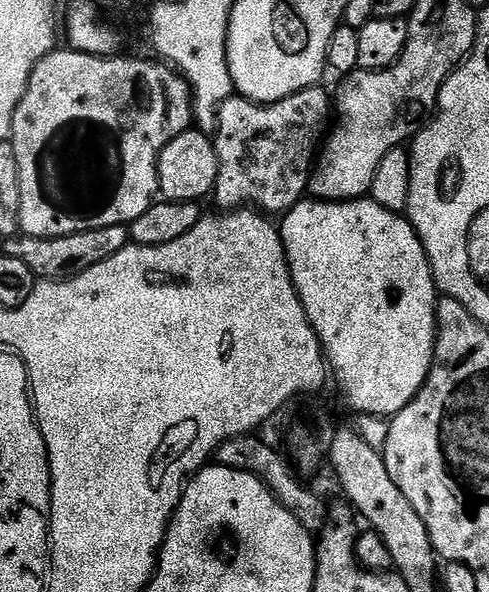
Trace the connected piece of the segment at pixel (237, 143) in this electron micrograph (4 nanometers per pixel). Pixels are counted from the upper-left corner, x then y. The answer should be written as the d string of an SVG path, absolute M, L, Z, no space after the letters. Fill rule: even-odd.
M322 86L305 88L275 104L256 104L244 96L231 96L218 106L218 119L212 132L218 159L218 177L214 183L212 200L215 200L222 210L238 210L243 206L253 206L266 214L285 214L291 208L295 208L307 195L310 173L316 163L320 141L327 131L331 116L332 96L331 93L329 96Z

